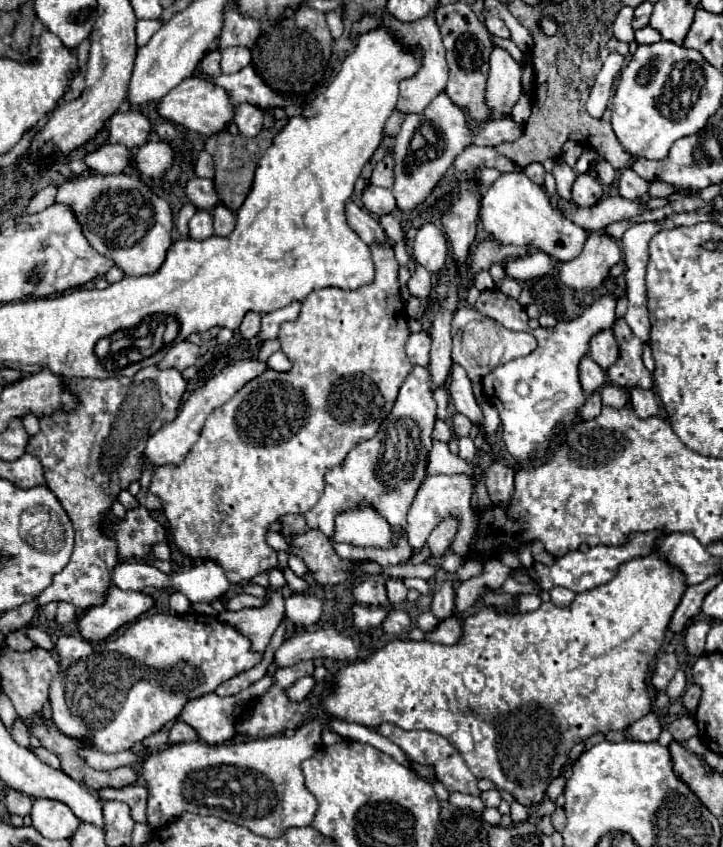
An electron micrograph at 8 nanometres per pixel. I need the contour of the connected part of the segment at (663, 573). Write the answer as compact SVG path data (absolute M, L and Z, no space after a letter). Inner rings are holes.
M652 553L648 557L640 557L640 559L632 559L632 561L624 563L618 569L618 575L612 581L608 581L606 585L600 585L596 589L578 593L576 599L568 607L556 607L554 603L542 603L540 609L536 609L532 613L510 613L510 611L496 611L494 607L484 607L476 615L466 617L466 621L464 621L464 637L456 645L446 647L446 645L436 645L436 643L430 643L430 641L402 641L402 639L390 641L384 647L376 649L374 655L370 655L366 659L356 659L356 661L346 663L336 673L334 685L320 699L320 705L324 707L324 711L328 715L332 715L336 719L342 719L342 721L360 723L364 727L378 727L380 723L388 721L388 723L394 723L394 725L398 725L402 729L426 729L426 731L434 731L434 733L446 737L446 739L450 739L450 735L456 729L468 731L472 735L472 739L474 739L474 751L464 757L464 761L470 767L470 771L478 779L490 779L492 783L496 783L498 789L510 791L516 797L518 803L526 805L526 807L532 807L532 805L538 805L544 799L548 783L554 777L558 777L558 773L562 771L562 765L566 763L568 753L570 753L570 749L572 749L574 743L578 743L582 739L588 739L596 731L602 731L602 733L608 733L608 731L626 731L634 721L638 721L642 715L646 715L652 709L652 697L650 697L648 683L646 683L648 669L650 669L650 663L656 657L658 649L664 643L664 633L668 629L672 613L674 613L676 605L680 603L684 591L686 591L684 575L678 573L678 571L674 571L674 569L670 569L658 553ZM468 665L480 667L482 673L486 675L486 687L478 695L470 693L464 687L460 669L464 669Z

